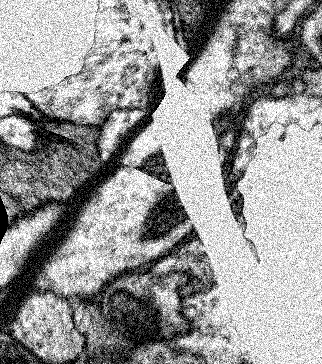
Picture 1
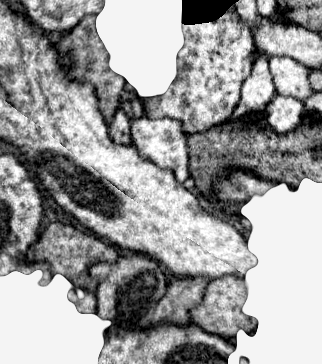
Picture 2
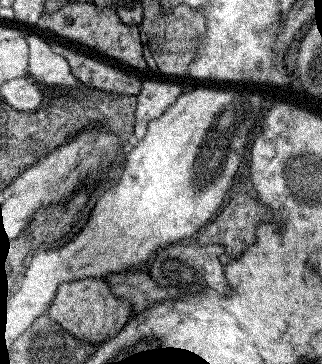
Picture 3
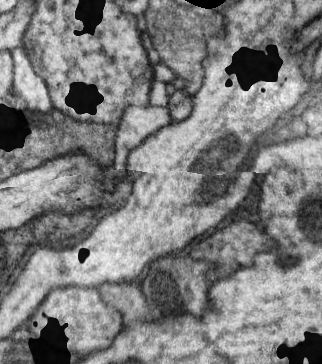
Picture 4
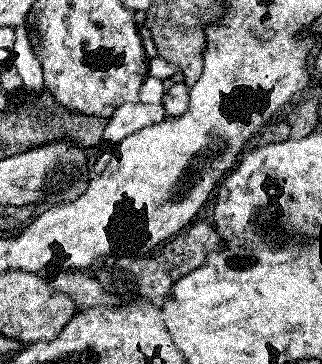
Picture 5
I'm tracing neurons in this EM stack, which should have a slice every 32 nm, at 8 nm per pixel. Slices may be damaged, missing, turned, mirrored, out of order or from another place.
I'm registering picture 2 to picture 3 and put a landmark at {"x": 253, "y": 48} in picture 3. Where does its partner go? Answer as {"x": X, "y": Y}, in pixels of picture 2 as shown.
{"x": 19, "y": 86}

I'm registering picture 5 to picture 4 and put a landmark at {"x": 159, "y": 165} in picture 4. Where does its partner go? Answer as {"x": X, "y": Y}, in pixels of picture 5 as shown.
{"x": 144, "y": 165}

